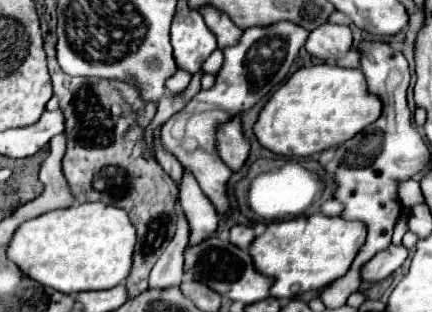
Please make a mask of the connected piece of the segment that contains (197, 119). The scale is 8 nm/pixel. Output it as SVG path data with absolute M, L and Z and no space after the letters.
M289 21L245 29L243 39L239 39L235 47L223 49L225 59L221 71L217 73L215 85L207 91L199 91L179 113L175 113L163 125L161 141L165 149L169 149L181 161L181 165L195 175L199 187L211 199L219 217L223 219L231 215L227 181L231 179L233 171L223 163L223 159L217 153L217 129L231 117L239 117L241 113L249 111L265 97L265 93L271 93L273 87L277 87L287 77L289 67L293 65L299 49L305 45L307 35L307 29Z

